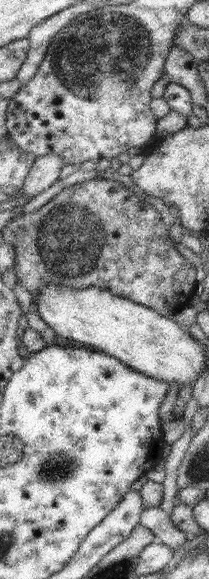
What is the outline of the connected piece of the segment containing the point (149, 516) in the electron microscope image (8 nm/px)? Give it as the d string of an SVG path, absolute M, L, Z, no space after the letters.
M158 506L142 508L139 515L139 524L148 529L163 545L174 548L184 544L184 535L171 523L168 514L164 513Z

